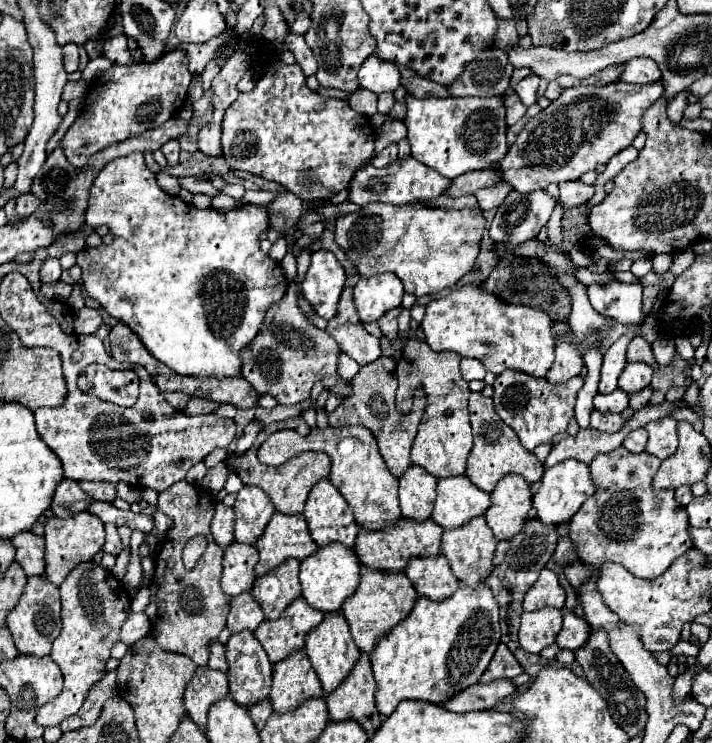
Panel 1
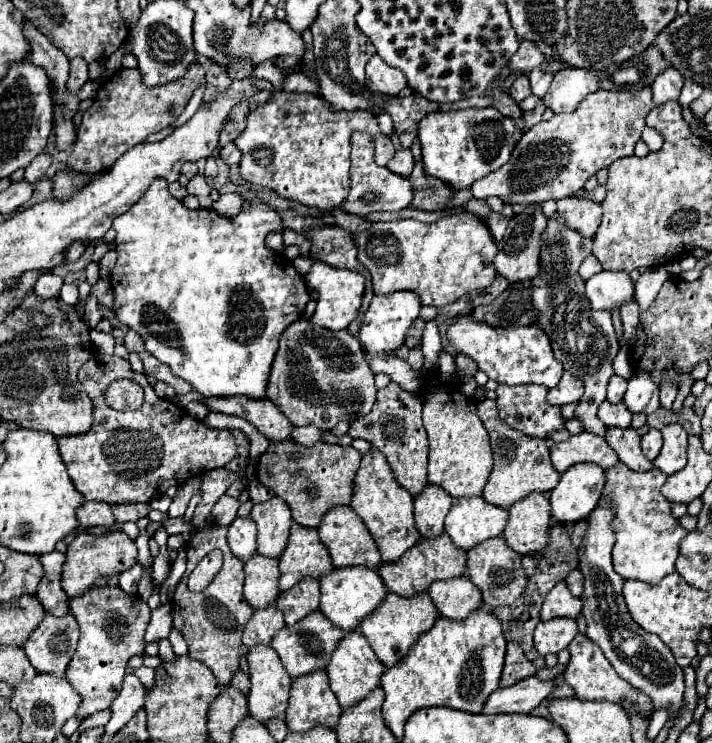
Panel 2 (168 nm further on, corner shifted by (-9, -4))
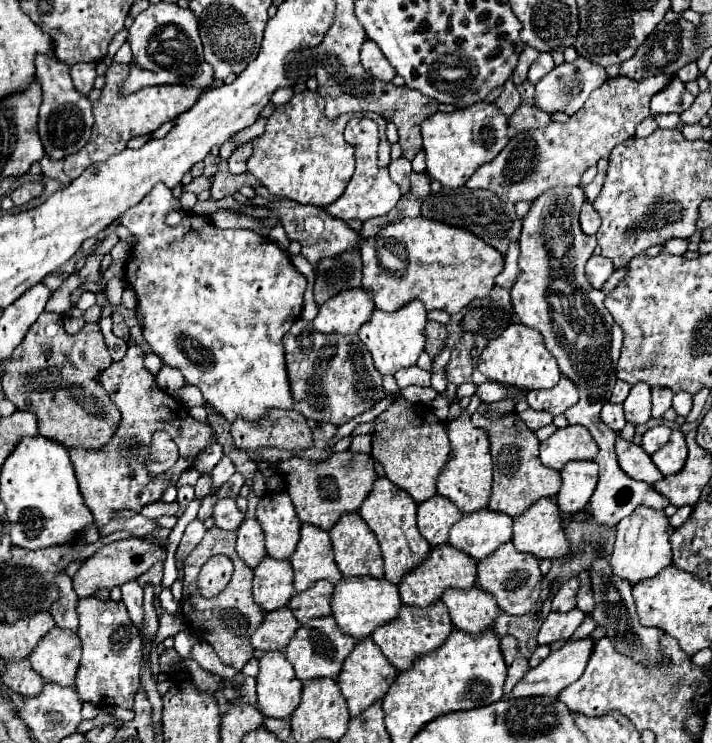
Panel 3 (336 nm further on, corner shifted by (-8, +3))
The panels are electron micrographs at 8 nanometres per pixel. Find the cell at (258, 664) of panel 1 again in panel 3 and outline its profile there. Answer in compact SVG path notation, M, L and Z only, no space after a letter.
M267 651L263 659L259 659L259 675L257 675L257 709L265 717L277 717L287 719L293 715L295 707L301 701L301 689L303 683L295 677L295 671L287 657L281 651Z

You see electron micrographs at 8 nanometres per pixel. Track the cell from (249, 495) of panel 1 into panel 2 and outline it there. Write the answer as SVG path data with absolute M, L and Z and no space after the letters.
M272 496L262 504L254 504L250 518L258 526L258 554L278 558L288 542L292 526L290 508L282 502L282 498Z

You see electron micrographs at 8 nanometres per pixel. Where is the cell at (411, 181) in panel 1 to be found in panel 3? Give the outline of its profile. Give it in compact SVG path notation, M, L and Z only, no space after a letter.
M355 117L355 119L351 119L349 125L347 125L347 129L345 129L345 141L355 147L357 169L355 169L355 175L351 177L345 193L335 203L331 203L325 211L331 217L343 219L343 221L351 221L351 219L367 221L371 217L385 215L387 211L391 211L397 205L397 201L401 197L401 191L399 191L399 185L389 177L389 171L377 167L377 150L379 146L377 123L371 121L371 119L367 119L367 117Z

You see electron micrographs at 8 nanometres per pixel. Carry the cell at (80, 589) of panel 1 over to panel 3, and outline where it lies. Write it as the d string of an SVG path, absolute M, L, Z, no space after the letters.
M87 597L79 601L79 639L83 645L83 659L75 679L81 701L89 701L99 707L123 707L133 709L133 697L139 687L141 667L141 637L137 627L127 615L127 607L119 601L101 601Z

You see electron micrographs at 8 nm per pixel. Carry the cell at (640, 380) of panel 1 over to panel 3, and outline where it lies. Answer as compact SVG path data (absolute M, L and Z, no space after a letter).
M637 383L631 387L629 397L623 403L627 423L641 425L651 419L651 387L647 383Z

